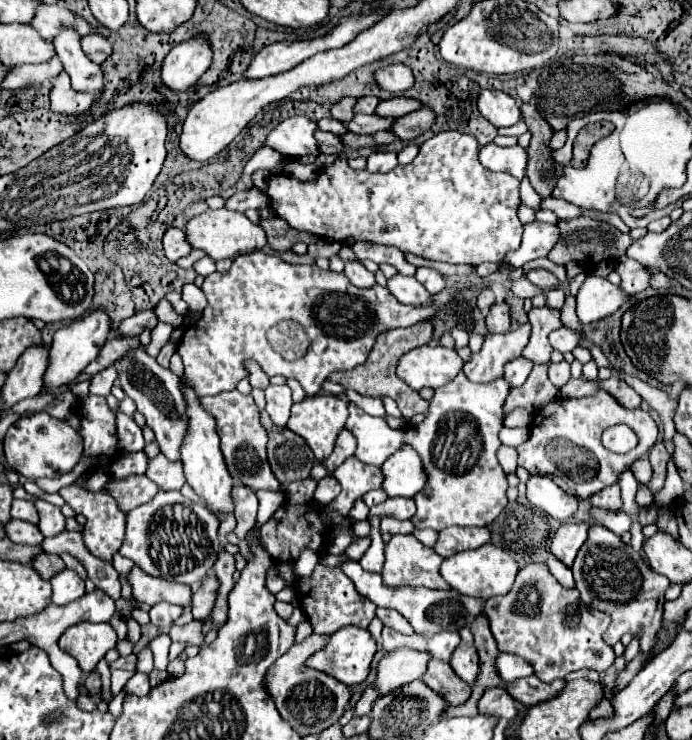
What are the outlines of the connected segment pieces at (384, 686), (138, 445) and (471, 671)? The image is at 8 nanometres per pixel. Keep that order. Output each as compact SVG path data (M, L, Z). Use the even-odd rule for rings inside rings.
M396 650L394 654L386 654L376 668L374 686L382 694L390 694L412 680L418 680L422 672L426 672L428 658L426 654L418 654L416 650Z
M122 412L118 416L118 448L122 452L138 452L144 448L142 430L136 426L132 416L126 416Z
M460 644L454 654L452 654L452 660L450 660L450 666L452 670L464 680L468 682L470 686L476 682L476 676L478 676L478 656L476 656L476 648L474 646L466 646L466 644Z

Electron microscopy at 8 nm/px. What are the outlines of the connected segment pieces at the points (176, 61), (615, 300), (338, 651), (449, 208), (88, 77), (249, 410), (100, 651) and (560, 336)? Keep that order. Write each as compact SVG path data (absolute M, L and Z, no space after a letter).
M196 36L192 40L180 42L164 58L160 76L166 88L176 92L186 92L198 78L208 70L212 62L212 50L206 36Z
M588 276L576 296L576 314L582 324L590 324L614 314L622 304L630 302L630 298L630 294L606 278Z
M344 626L328 638L328 644L322 650L318 650L316 654L312 654L306 660L306 666L320 670L320 672L326 672L328 676L332 676L332 678L340 680L342 684L351 687L366 680L374 652L376 652L376 640L370 636L368 630L362 630L356 626Z
M452 130L450 132L440 132L440 134L436 134L434 138L426 140L420 146L418 156L410 164L396 166L388 174L370 174L368 170L352 170L348 166L346 158L338 156L338 160L330 168L320 170L320 174L318 174L318 178L314 182L300 182L300 180L292 178L292 176L286 176L286 174L270 176L270 180L268 180L268 198L270 198L270 206L276 212L276 216L280 216L282 220L286 220L292 228L316 234L320 238L330 238L330 240L336 240L336 242L342 242L342 244L350 244L350 242L358 242L358 240L388 244L388 246L400 248L402 252L412 252L412 254L428 258L428 260L440 260L440 262L450 262L450 264L500 262L500 260L504 260L504 256L508 252L518 250L520 238L522 238L522 222L516 216L516 210L518 210L518 204L520 204L520 180L516 180L514 176L510 176L506 172L490 172L490 170L486 170L480 164L480 160L478 160L478 152L480 152L480 146L478 146L478 142L476 142L474 136L462 134L462 132L452 132Z
M72 30L58 34L52 40L56 46L56 54L64 64L64 72L72 80L72 88L84 94L90 94L96 102L104 96L104 78L98 64L94 64L80 48L80 38Z
M238 390L220 392L216 396L204 396L200 398L200 404L206 412L210 412L216 420L216 432L220 436L220 450L224 454L228 472L232 478L250 490L280 490L278 478L272 474L268 456L266 456L266 444L268 434L260 424L260 410L254 404L252 396L244 396Z
M74 624L70 626L58 646L72 654L84 674L90 674L96 670L96 664L106 656L108 650L112 650L118 642L118 636L110 624Z
M562 328L562 330L554 330L554 334L550 334L550 344L560 350L562 354L572 352L582 340L582 334L570 328Z

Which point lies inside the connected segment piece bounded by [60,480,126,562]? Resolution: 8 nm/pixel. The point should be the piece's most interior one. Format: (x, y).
(104, 531)

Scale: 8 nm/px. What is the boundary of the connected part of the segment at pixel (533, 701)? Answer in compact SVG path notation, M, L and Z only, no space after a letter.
M530 676L530 678L522 678L522 680L516 680L516 682L510 682L506 686L506 690L518 702L522 702L526 706L536 706L540 702L556 698L560 694L560 690L564 690L564 686L566 686L566 680L544 684L536 676Z

